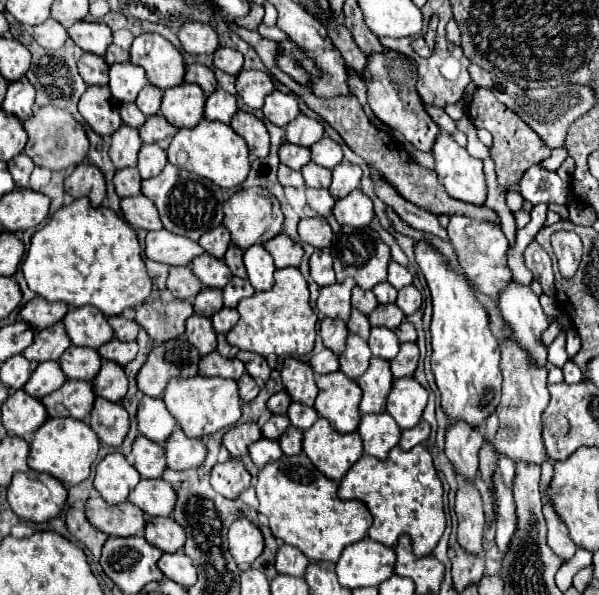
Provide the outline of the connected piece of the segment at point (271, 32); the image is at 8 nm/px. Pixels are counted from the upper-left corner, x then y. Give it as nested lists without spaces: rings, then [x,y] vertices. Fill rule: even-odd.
[[[261,23],[259,27],[257,27],[257,31],[263,35],[263,37],[267,37],[267,39],[273,39],[273,41],[287,41],[287,35],[279,29],[279,27],[269,27],[269,25],[265,25],[265,23]]]

